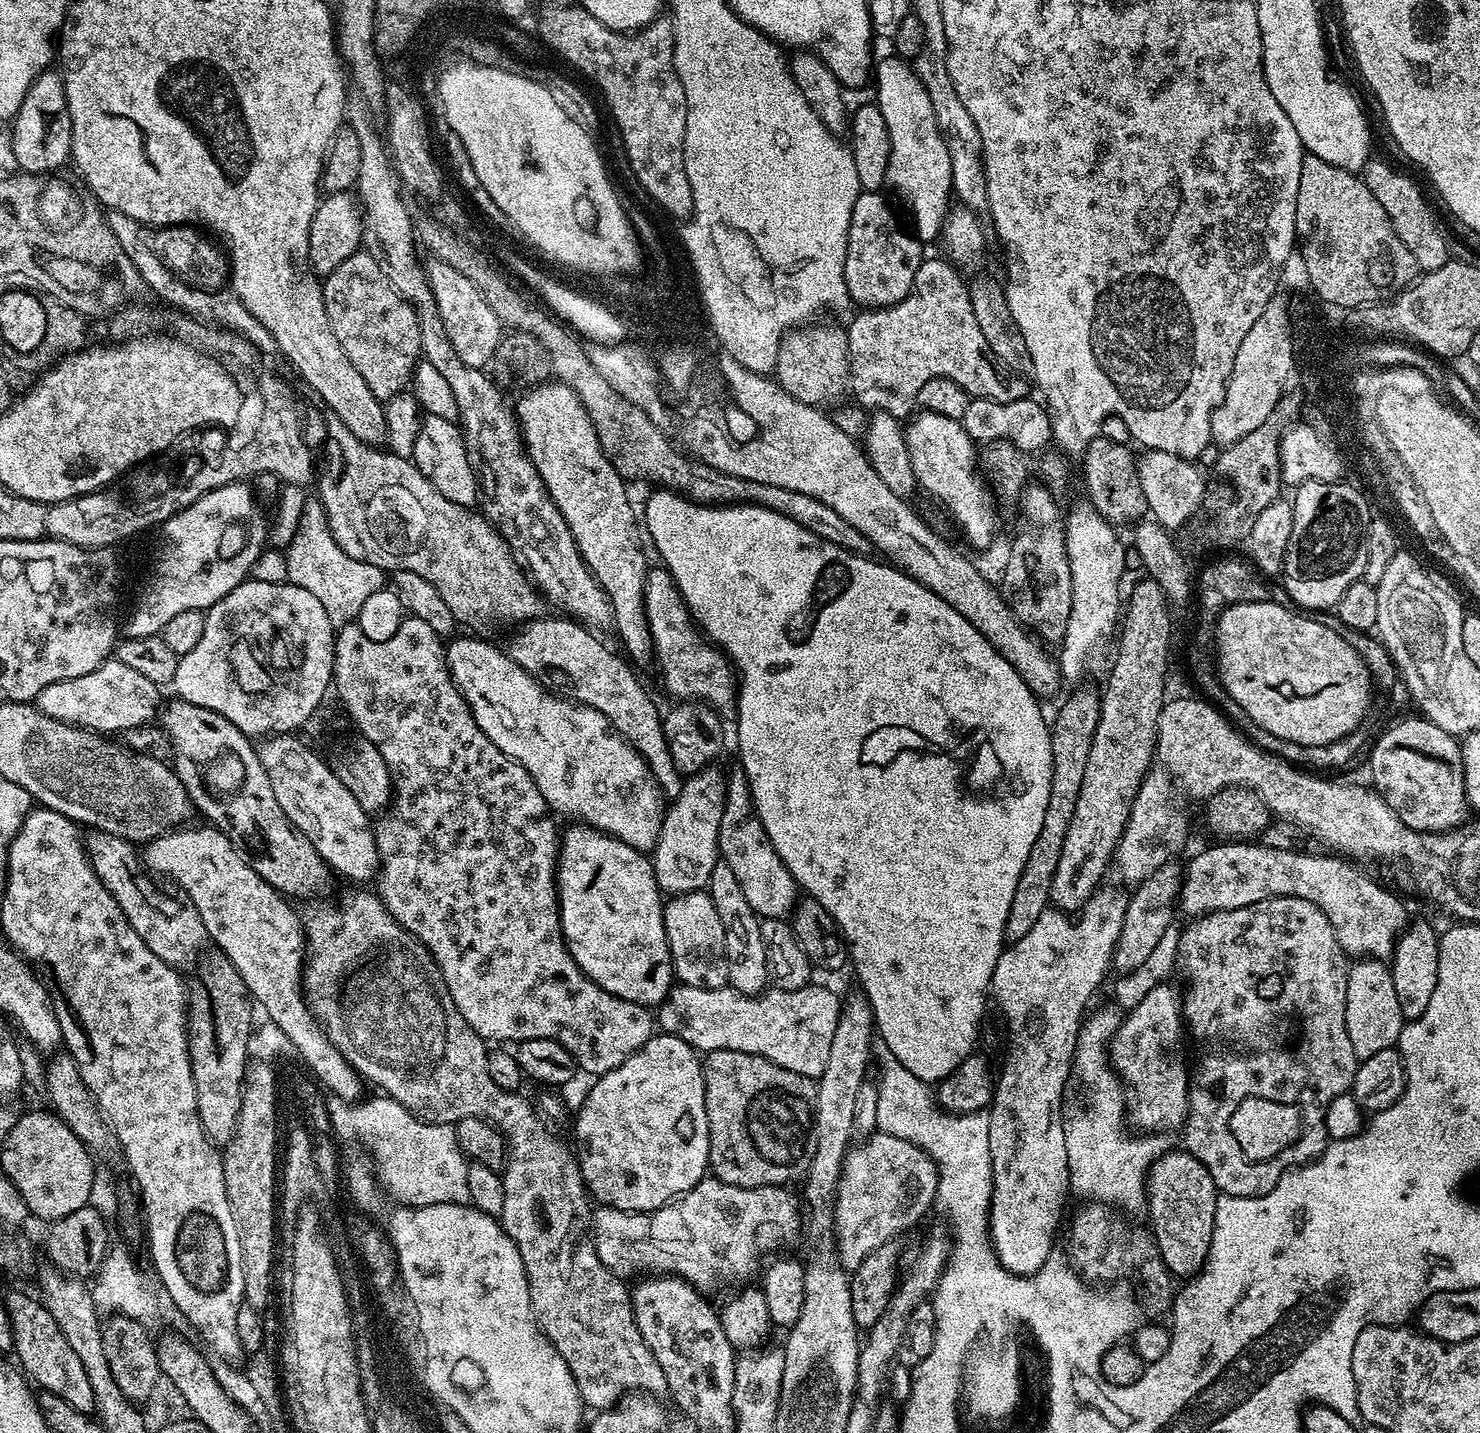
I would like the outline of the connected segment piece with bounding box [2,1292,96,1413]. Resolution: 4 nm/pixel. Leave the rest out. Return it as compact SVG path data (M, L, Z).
M12 1292L8 1297L3 1297L2 1302L8 1308L8 1317L12 1323L14 1356L20 1359L19 1367L23 1375L37 1389L58 1394L62 1402L70 1402L74 1410L91 1413L96 1407L96 1399L90 1386L90 1378L86 1374L86 1366L82 1366L82 1358L74 1354L66 1334L58 1330L58 1322L54 1322L47 1306L37 1297L35 1300L24 1292Z

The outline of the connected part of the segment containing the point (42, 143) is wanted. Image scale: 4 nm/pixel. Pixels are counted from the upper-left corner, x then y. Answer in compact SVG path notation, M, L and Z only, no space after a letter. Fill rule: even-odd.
M45 70L36 77L36 80L28 86L26 98L20 102L20 111L16 113L12 124L12 156L16 159L17 169L28 174L52 174L70 152L70 121L65 115L68 110L68 99L64 89L64 77L59 71ZM40 112L56 112L53 116L40 116Z

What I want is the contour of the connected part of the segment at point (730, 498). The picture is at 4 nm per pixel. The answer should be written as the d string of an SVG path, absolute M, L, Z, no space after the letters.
M698 460L698 476L696 478L700 482L697 503L711 503L720 506L742 503L759 504L761 507L774 509L776 512L790 517L806 530L822 537L826 542L838 546L845 553L868 554L873 551L873 544L868 541L866 534L854 530L854 526L850 526L850 522L846 522L846 518L842 518L842 514L830 510L830 506L826 506L826 502L818 502L818 498L810 498L810 494L798 494L798 490L786 490L786 488L738 478L738 476L720 472L700 460Z

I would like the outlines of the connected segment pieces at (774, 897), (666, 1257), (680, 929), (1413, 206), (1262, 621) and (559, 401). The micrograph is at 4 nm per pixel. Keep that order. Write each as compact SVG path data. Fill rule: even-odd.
M739 766L733 768L733 772L729 771L727 773L725 808L722 810L720 826L719 855L730 866L730 870L734 870L738 883L742 885L742 891L746 893L746 902L750 902L750 906L756 911L757 916L761 918L787 917L798 903L796 879L792 877L790 870L782 862L782 858L778 858L778 850L774 850L774 846L770 842L770 838L754 810L750 786L748 785L744 769Z
M705 1178L684 1195L647 1212L623 1212L617 1208L600 1206L590 1216L592 1245L596 1247L602 1266L609 1268L615 1276L628 1278L631 1272L681 1276L686 1283L711 1294L719 1284L728 1284L731 1280L751 1281L748 1279L756 1271L756 1275L761 1271L760 1259L763 1256L771 1257L779 1253L780 1244L792 1244L799 1232L801 1235L802 1208L798 1200L796 1205L795 1198L788 1191L784 1186L743 1188L730 1186L715 1178Z
M707 891L671 897L664 906L664 925L672 955L672 971L680 984L699 988L729 987L722 918L718 918L718 910Z
M1369 159L1368 165L1364 168L1362 178L1366 186L1370 186L1370 194L1382 202L1382 210L1390 218L1398 238L1414 254L1414 262L1421 273L1433 272L1450 259L1448 252L1448 240L1444 237L1442 229L1436 225L1436 220L1432 217L1432 212L1428 209L1428 204L1424 201L1424 196L1420 193L1420 188L1408 176L1403 176L1396 168L1391 168L1384 160Z
M1269 598L1264 601L1250 601L1230 605L1216 617L1214 623L1214 653L1216 652L1214 654L1214 661L1220 682L1223 685L1224 691L1227 693L1227 699L1232 704L1233 702L1236 703L1256 723L1255 727L1259 731L1274 734L1286 742L1301 744L1303 748L1320 748L1324 744L1342 739L1343 736L1349 736L1351 732L1355 732L1361 727L1360 723L1363 722L1364 715L1367 714L1368 707L1372 704L1374 685L1366 662L1362 662L1358 650L1354 650L1354 646L1350 646L1350 642L1346 642L1346 638L1342 638L1337 632L1330 630L1330 626L1326 626L1318 618L1312 617L1311 620L1308 617L1311 615L1301 614L1291 607L1288 607L1289 609L1283 608L1282 605L1275 604L1274 600Z
M547 382L528 388L529 392L514 405L514 416L518 421L520 434L528 459L536 468L540 480L549 498L556 504L578 546L580 556L598 581L601 590L608 595L612 603L614 632L620 635L624 643L622 652L637 669L651 665L654 660L652 635L648 629L648 619L644 613L644 587L648 581L650 561L644 557L644 548L640 545L642 528L638 523L638 512L632 509L628 501L626 481L620 476L607 453L600 448L598 434L587 416L580 396L570 386L559 382Z

